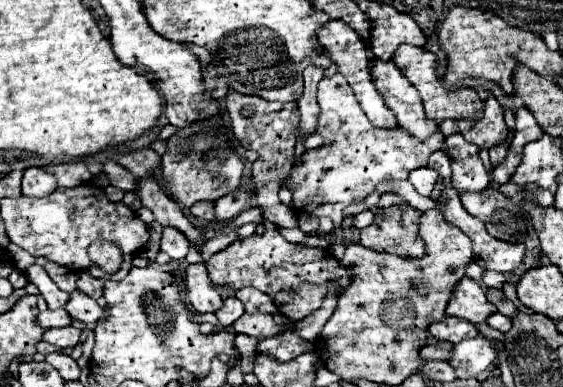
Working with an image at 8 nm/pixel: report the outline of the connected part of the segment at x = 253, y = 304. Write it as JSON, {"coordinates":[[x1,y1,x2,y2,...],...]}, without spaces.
{"coordinates":[[240,288,236,292,236,298,244,304,248,314,274,314,276,312,276,304,270,296,266,296,264,292,258,292,256,288]]}

